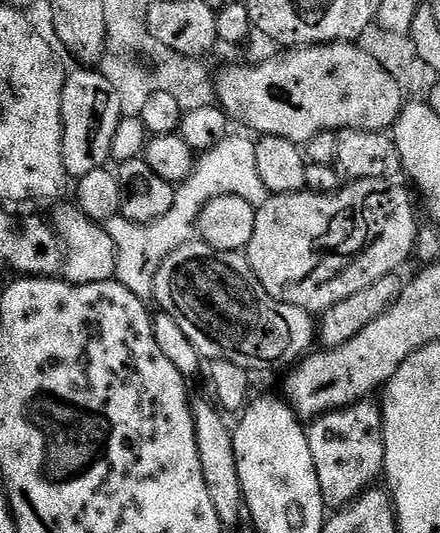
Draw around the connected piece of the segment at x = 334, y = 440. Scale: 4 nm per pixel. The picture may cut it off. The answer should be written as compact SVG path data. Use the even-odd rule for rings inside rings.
M370 399L327 412L307 428L309 451L313 454L313 466L317 466L317 478L321 482L321 494L328 509L346 508L375 480L384 475L385 438L383 437L383 409Z

